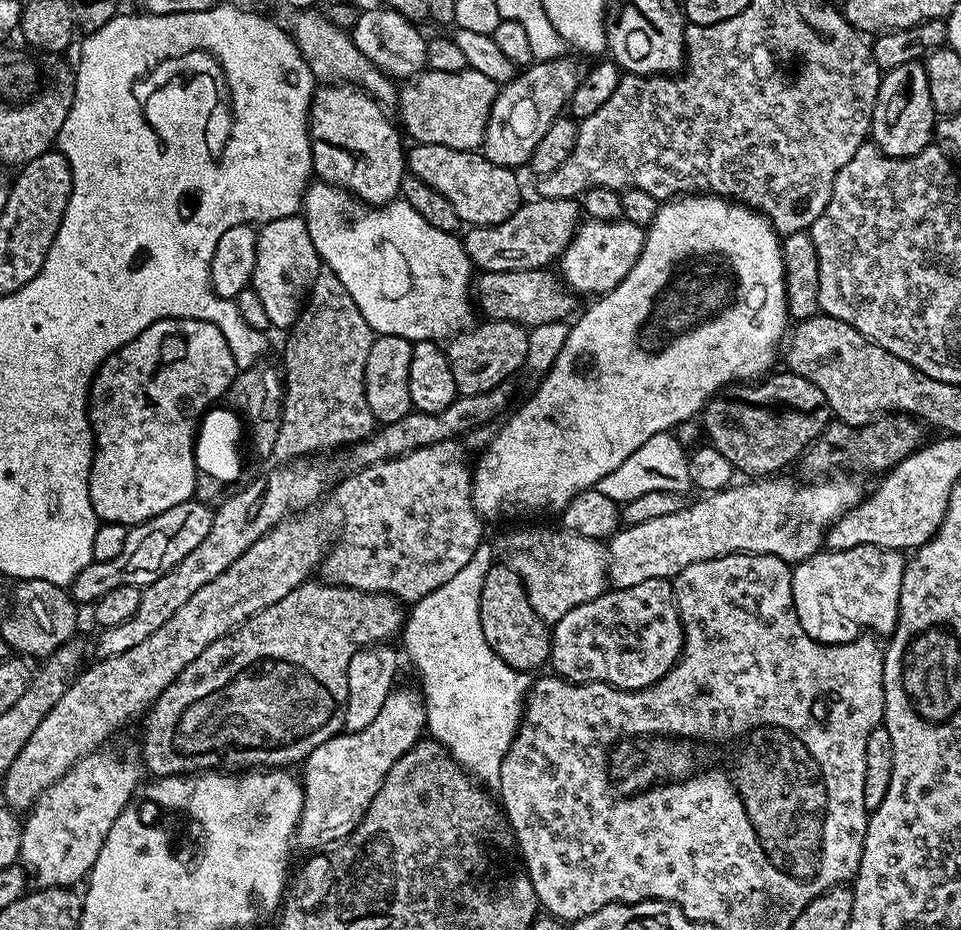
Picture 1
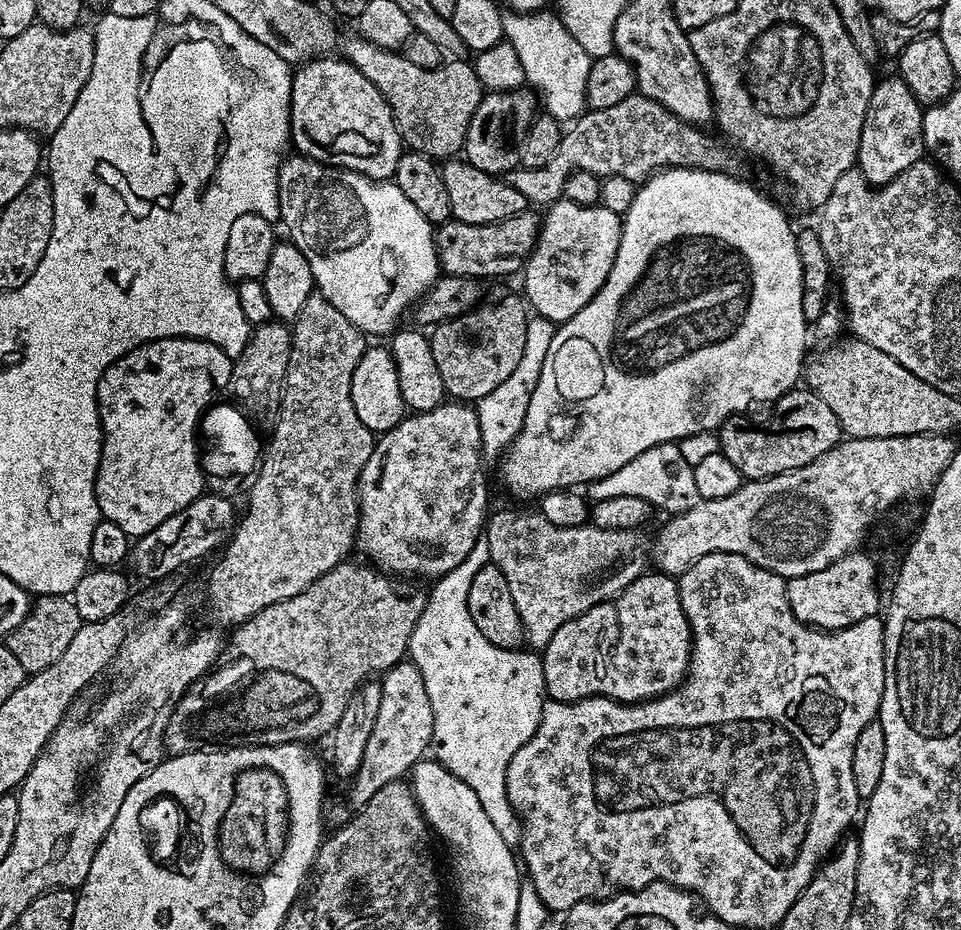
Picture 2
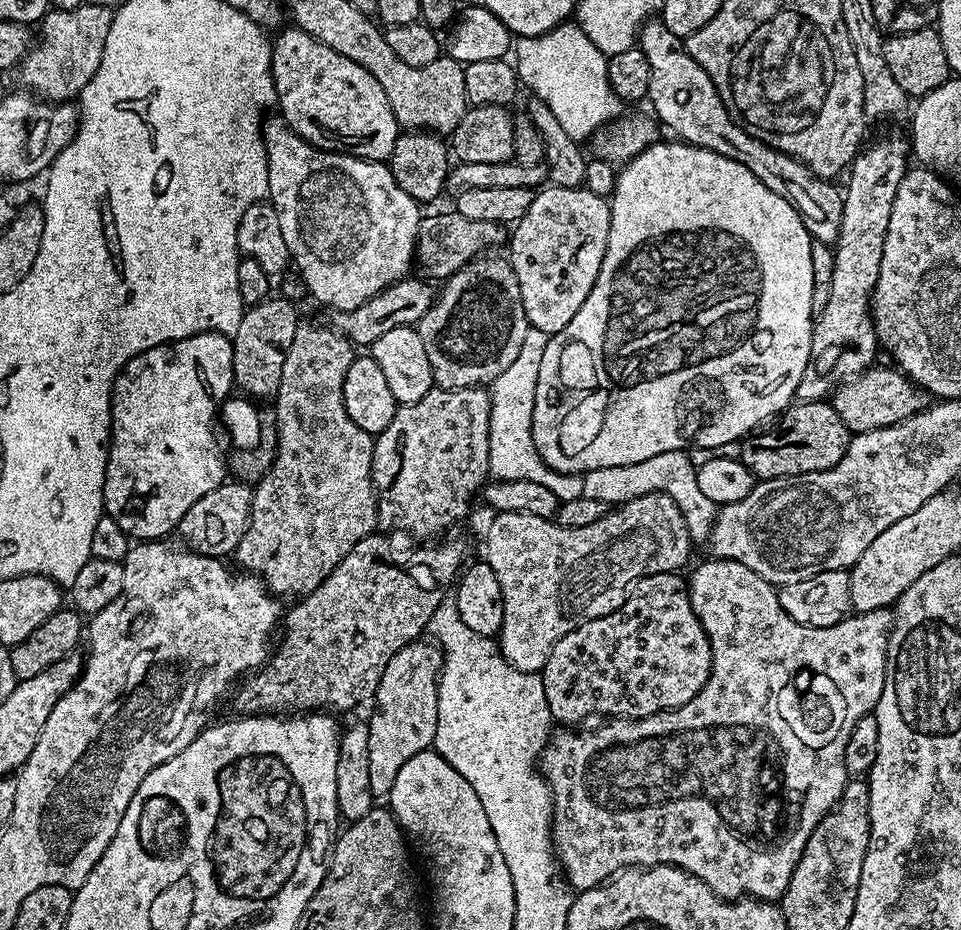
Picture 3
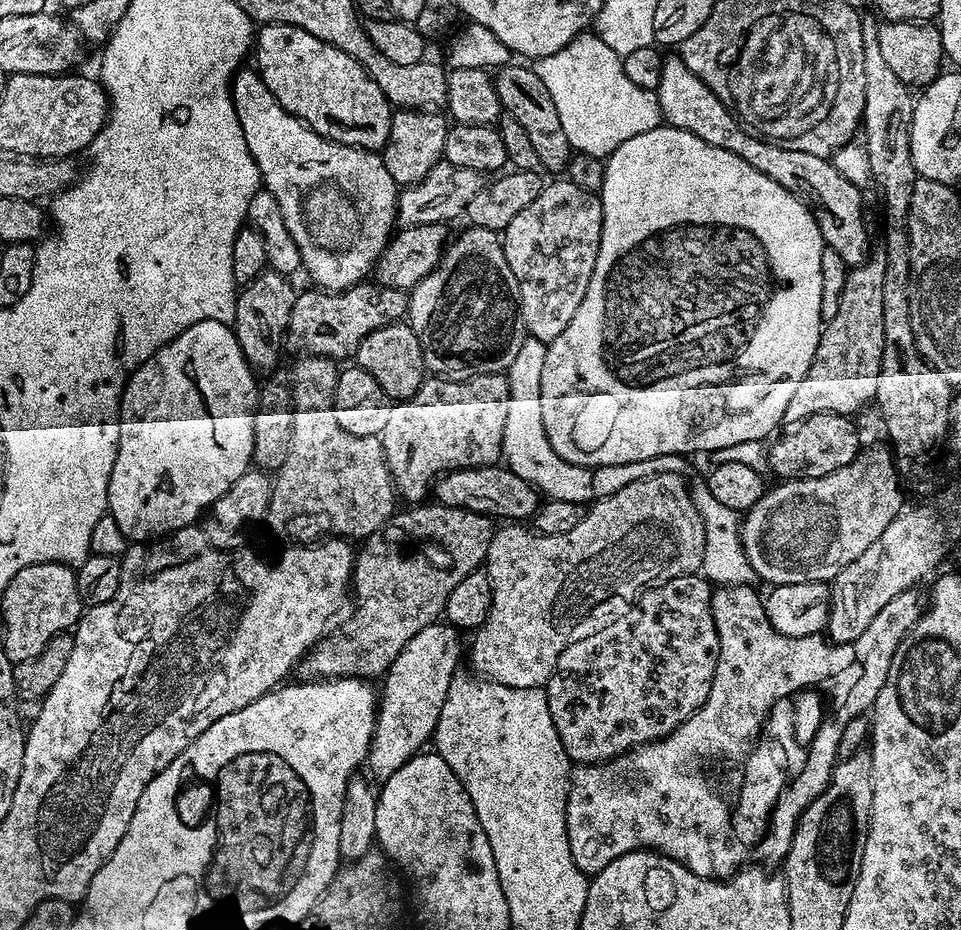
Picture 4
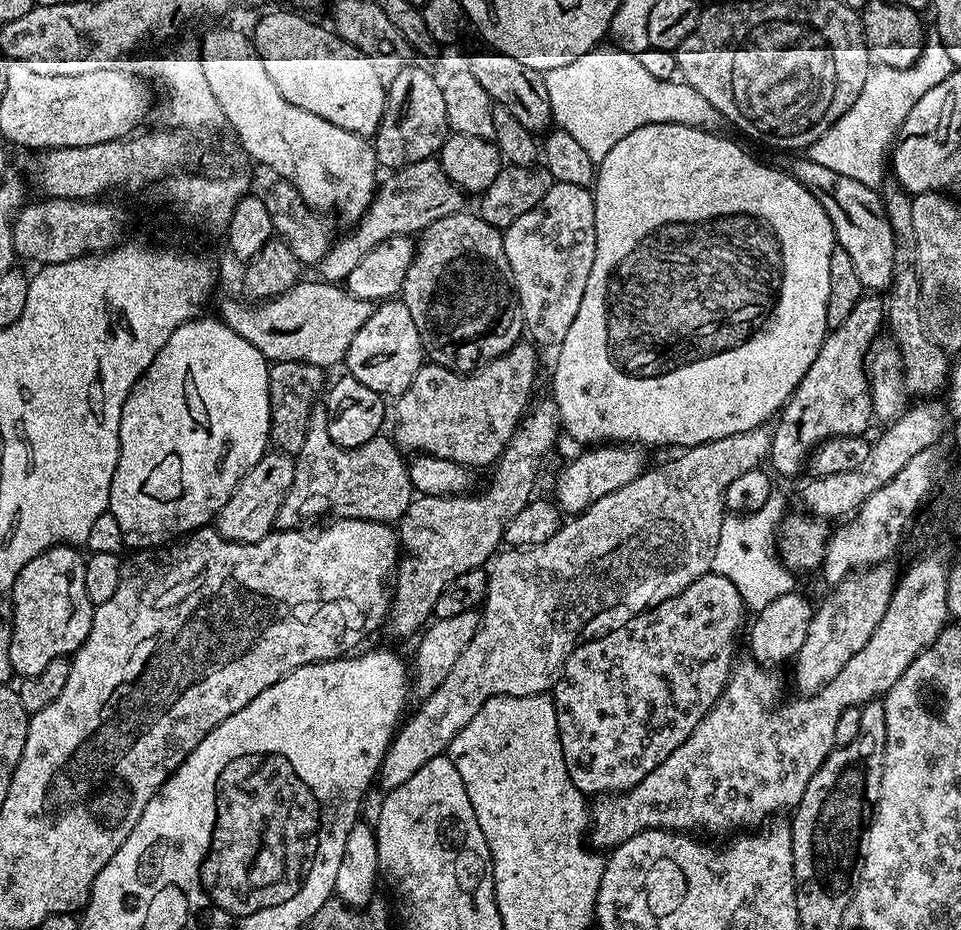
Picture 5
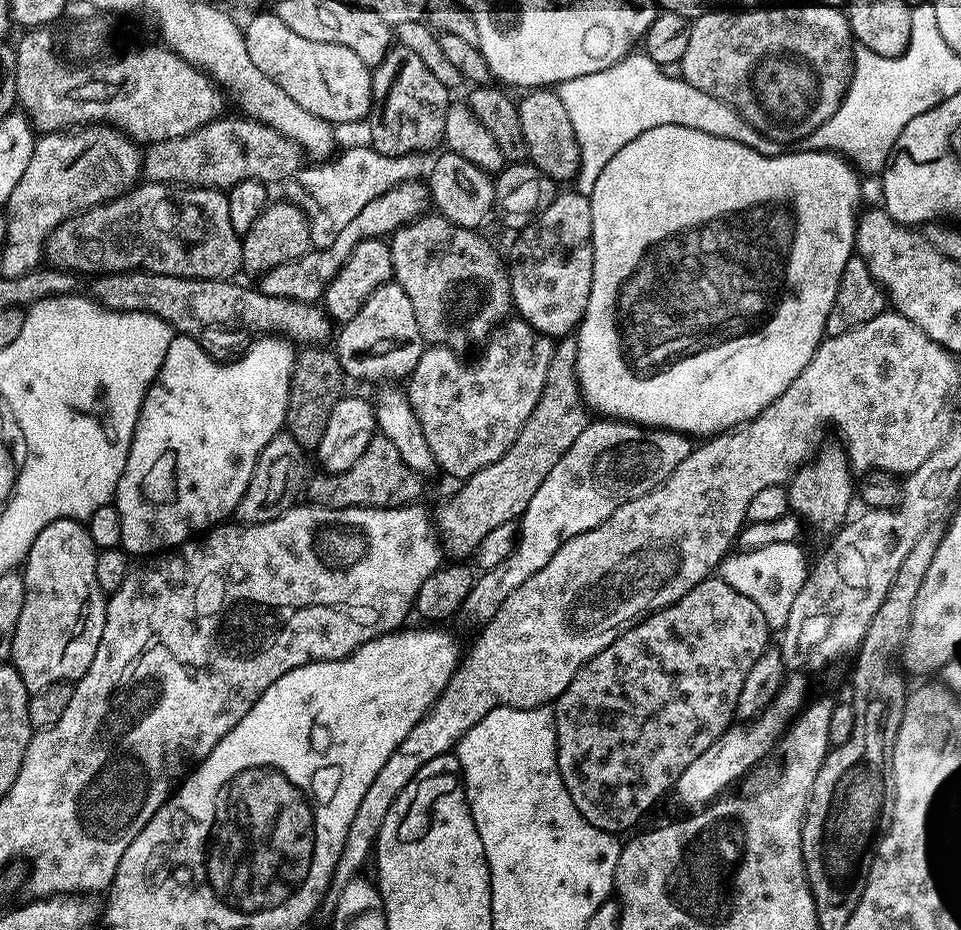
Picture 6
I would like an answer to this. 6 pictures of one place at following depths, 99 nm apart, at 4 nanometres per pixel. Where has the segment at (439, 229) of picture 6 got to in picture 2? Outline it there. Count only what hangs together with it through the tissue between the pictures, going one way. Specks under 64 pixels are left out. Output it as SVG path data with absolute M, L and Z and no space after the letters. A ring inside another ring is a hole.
M504 296L493 304L481 303L472 311L463 312L431 329L434 362L449 397L460 402L477 402L497 389L517 369L525 349L530 312L525 301L516 296Z

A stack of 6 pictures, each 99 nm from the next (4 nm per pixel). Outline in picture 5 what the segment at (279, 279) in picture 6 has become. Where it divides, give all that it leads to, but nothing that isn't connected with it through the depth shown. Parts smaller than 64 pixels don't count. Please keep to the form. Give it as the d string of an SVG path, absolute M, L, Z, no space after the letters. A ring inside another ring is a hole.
M439 159L423 160L422 162L414 162L407 164L404 168L397 168L391 174L385 175L382 183L377 187L376 194L373 196L368 209L364 211L364 217L357 220L354 227L348 230L348 233L341 238L337 244L333 243L328 249L328 253L320 259L318 265L319 279L330 283L340 284L347 281L350 270L354 270L354 266L358 266L358 262L362 262L362 258L366 254L370 254L370 250L374 250L374 246L378 246L378 242L382 242L391 236L412 236L429 228L434 222L438 222L438 218L446 218L450 214L461 211L465 207L465 193L454 182L450 182L450 178L442 170Z

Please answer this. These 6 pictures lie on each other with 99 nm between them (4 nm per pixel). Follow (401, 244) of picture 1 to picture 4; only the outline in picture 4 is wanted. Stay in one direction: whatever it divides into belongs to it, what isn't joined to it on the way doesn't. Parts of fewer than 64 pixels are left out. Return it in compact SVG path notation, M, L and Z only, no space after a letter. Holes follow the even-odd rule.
M237 71L232 81L232 105L236 111L238 122L242 126L242 134L246 138L246 146L250 150L250 154L254 158L254 162L260 171L260 178L263 187L270 194L274 194L274 198L278 202L278 206L282 210L282 222L286 222L286 230L290 230L290 238L294 238L294 244L298 246L298 254L303 271L308 271L308 276L313 280L317 289L326 292L345 292L348 288L352 288L355 284L361 283L365 279L364 276L373 271L374 265L380 259L385 248L388 247L389 240L394 235L394 227L397 223L396 218L396 198L398 195L398 186L394 182L394 178L390 178L390 173L386 171L383 155L377 154L375 151L367 148L351 148L349 144L334 144L331 140L325 140L319 136L314 129L303 124L297 116L290 115L285 108L280 105L278 98L274 98L274 94L264 85L264 79L260 77L259 71L252 72Z

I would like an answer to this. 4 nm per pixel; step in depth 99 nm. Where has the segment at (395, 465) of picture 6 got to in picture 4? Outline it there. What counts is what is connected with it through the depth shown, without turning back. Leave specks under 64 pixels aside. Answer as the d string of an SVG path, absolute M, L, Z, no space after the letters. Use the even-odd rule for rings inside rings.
M301 355L300 360L292 368L292 384L290 383L290 407L292 410L292 455L286 458L286 462L282 462L282 466L274 474L272 481L272 497L270 498L270 506L268 507L268 515L266 524L269 524L274 531L280 536L289 536L292 542L312 542L317 538L353 538L352 536L360 536L366 538L370 534L374 534L374 530L378 530L384 524L392 519L397 511L398 493L396 485L393 481L388 463L386 462L386 454L384 447L379 438L371 436L355 436L346 430L342 430L342 426L338 426L338 418L334 418L334 390L336 389L336 378L338 375L337 361L328 359L327 356L309 356Z

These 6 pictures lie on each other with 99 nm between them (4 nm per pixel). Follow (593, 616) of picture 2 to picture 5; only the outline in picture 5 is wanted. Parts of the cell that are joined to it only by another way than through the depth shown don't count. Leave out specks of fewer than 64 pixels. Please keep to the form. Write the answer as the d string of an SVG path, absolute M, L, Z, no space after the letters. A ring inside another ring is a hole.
M711 571L702 578L690 582L690 586L686 586L686 590L682 590L674 598L666 598L666 602L653 604L645 612L639 612L637 616L630 618L630 622L610 630L604 636L595 636L592 640L585 640L568 655L568 661L564 663L564 671L557 679L551 697L552 704L556 708L558 738L562 742L566 770L570 774L570 782L574 782L574 786L578 786L580 792L585 794L629 792L638 782L642 782L642 778L646 778L646 774L650 774L650 770L654 770L654 766L666 762L666 758L670 758L670 754L674 754L674 750L678 750L678 746L682 746L682 742L690 738L694 726L698 726L698 722L706 718L706 714L716 705L716 699L728 685L728 678L732 675L734 667L732 655L736 652L736 635L739 634L740 627L744 624L744 612L746 613L746 605L742 594L738 594L734 582L730 582L730 578Z

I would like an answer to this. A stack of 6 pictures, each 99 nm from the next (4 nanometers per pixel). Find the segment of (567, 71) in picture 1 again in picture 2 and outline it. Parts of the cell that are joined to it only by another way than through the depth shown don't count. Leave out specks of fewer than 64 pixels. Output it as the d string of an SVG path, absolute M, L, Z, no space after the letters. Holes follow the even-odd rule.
M528 90L488 92L480 99L478 110L474 110L474 118L470 118L470 126L466 130L462 149L463 159L470 166L491 176L500 176L513 171L519 165L517 140L532 125L538 112L537 101L534 96L532 101L531 95L533 96L533 93Z

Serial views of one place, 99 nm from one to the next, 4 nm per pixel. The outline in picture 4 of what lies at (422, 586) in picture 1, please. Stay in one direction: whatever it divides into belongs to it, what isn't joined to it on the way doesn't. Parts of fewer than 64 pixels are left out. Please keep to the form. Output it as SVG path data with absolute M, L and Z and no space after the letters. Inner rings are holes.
M491 372L469 380L428 378L408 400L393 403L386 430L379 435L388 469L401 501L420 502L429 495L437 476L453 468L481 468L501 459L502 436L510 403L507 375Z

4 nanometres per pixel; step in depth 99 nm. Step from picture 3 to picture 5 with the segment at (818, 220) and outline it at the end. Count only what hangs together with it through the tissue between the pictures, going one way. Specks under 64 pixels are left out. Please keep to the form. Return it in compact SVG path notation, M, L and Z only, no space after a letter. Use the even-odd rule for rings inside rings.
M807 158L794 161L790 165L790 171L792 177L802 182L802 186L806 186L806 190L810 190L810 194L814 194L818 202L822 202L822 210L826 210L826 218L830 218L830 226L834 226L837 245L846 250L846 254L850 254L850 262L854 262L861 289L891 289L896 265L896 239L884 213L881 193L870 186L862 186L862 182L854 182L854 178L846 178L846 174L838 174Z

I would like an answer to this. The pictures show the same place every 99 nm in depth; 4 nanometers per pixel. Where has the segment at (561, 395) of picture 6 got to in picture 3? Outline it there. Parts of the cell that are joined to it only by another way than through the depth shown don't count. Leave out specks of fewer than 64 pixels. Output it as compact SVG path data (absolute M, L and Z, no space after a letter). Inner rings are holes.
M380 530L371 536L362 538L362 542L358 542L358 546L354 546L354 550L350 550L350 554L346 554L346 558L342 558L342 562L338 562L338 566L334 566L331 574L313 592L301 595L297 599L300 601L289 612L287 609L283 613L282 632L284 628L284 637L281 638L280 645L278 645L278 640L274 651L269 655L266 663L255 669L235 689L235 692L237 691L237 713L245 716L259 716L261 714L316 714L321 710L335 710L337 713L340 713L346 711L347 708L356 708L359 704L366 703L371 696L373 699L380 691L382 673L390 666L390 658L394 658L394 654L398 654L398 650L402 650L406 645L421 639L425 635L430 622L430 614L434 614L434 610L438 610L441 602L453 591L454 585L462 571L462 565L465 563L464 544L460 540L447 540L443 541L445 544L441 548L423 548L420 545L423 543L417 542L409 533L395 530Z

